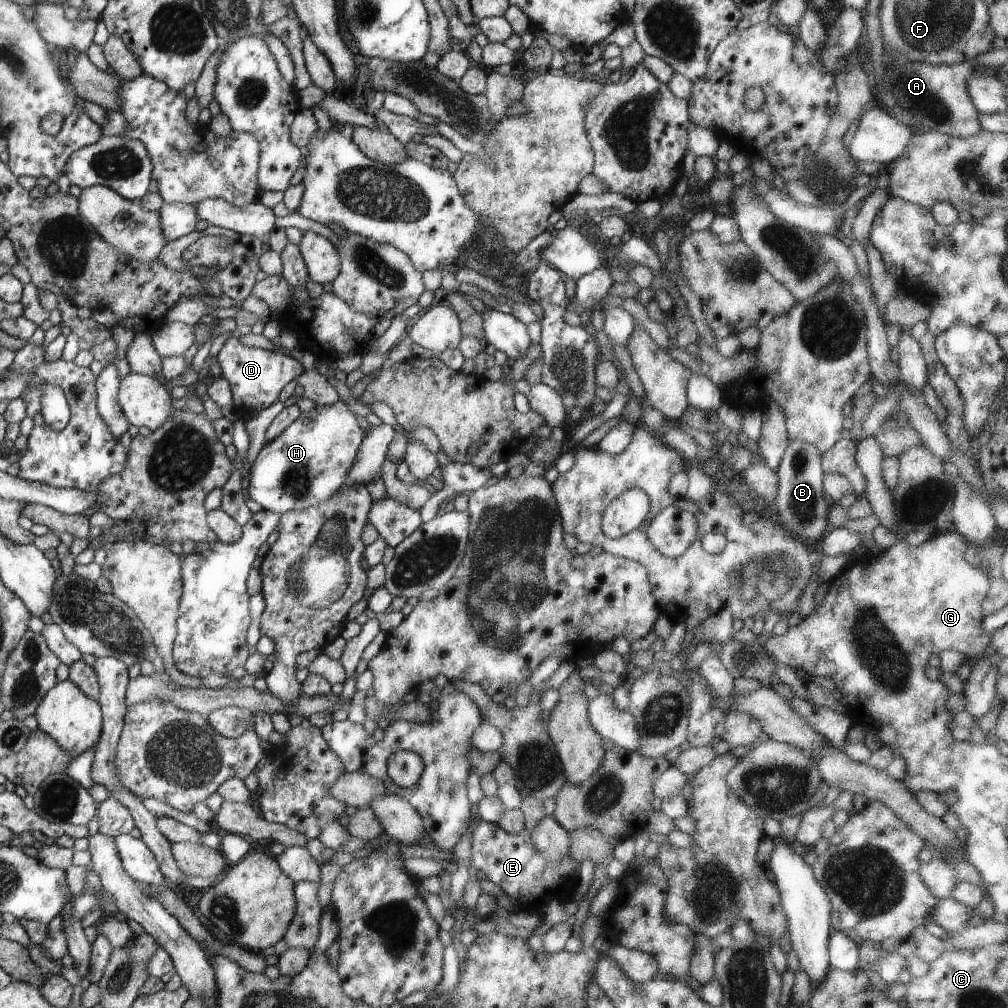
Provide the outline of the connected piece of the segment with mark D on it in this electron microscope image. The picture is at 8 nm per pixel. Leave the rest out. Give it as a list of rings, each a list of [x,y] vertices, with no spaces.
[[[229,337],[226,340],[216,356],[216,361],[218,361],[218,366],[222,370],[221,377],[228,381],[236,410],[240,411],[242,419],[252,416],[247,411],[253,407],[259,407],[262,410],[272,406],[278,401],[280,391],[284,386],[293,378],[296,379],[305,372],[300,358],[284,355],[273,350],[248,347],[236,337]]]

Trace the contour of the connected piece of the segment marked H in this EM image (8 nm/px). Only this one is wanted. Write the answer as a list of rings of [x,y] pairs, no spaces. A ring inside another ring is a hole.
[[[344,401],[332,406],[316,405],[311,412],[303,412],[290,426],[268,444],[262,447],[249,471],[248,496],[256,500],[264,510],[285,513],[316,506],[320,501],[332,497],[345,484],[353,469],[354,461],[364,440],[364,430],[358,425],[356,415]]]

